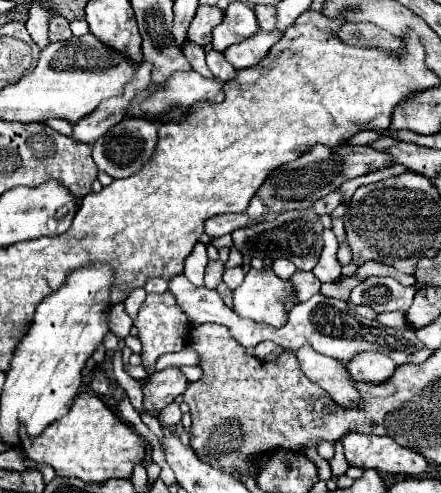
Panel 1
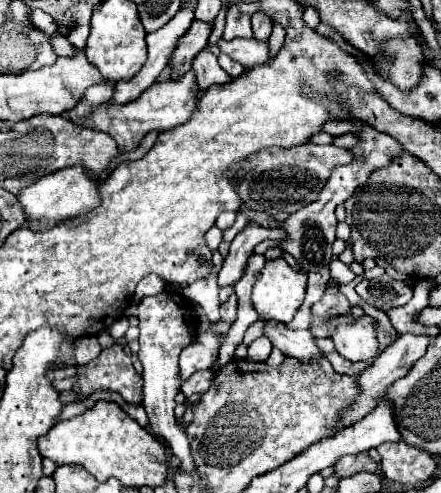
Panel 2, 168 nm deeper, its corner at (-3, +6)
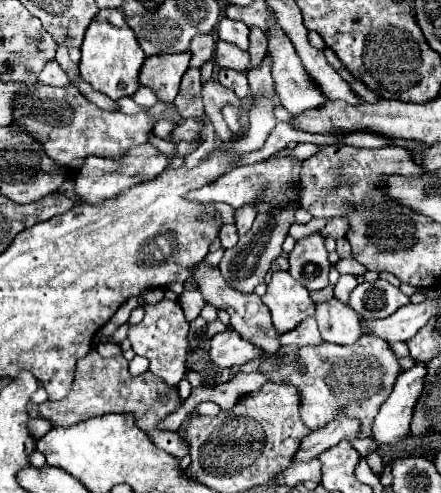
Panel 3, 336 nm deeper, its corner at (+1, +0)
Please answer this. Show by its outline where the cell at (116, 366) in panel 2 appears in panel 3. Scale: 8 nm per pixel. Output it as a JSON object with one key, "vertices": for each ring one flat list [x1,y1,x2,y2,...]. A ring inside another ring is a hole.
{"vertices":[[90,352,82,360,78,360,72,390,68,392,66,398,62,398,58,402,48,400,38,406,30,404,28,412,30,412,30,416,54,420,54,426,72,426,72,424,84,422,88,418,110,414,110,412,132,414,136,420,136,426,142,428,154,440,154,444,158,444,158,448,166,450,168,454,172,454,176,458,182,458,188,454,186,444,182,444,182,436,178,432,158,430,158,422,164,416,168,416,170,412,174,412,178,406,178,400,170,400,168,406,160,404,156,400,160,390,162,390,162,384,158,384,158,380,154,380,154,376,150,376,150,372,144,372,140,376,130,376,128,362,122,354,114,356,114,358,102,358,98,352]]}

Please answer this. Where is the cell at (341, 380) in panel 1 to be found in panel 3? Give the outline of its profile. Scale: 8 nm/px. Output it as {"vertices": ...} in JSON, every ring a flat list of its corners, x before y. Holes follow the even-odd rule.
{"vertices":[[200,262,192,274,198,280,198,288,202,290,204,298,214,304,220,310,226,310,230,314,230,326,248,342,252,342,254,346,276,354,280,348,280,334,274,330,272,322,270,322,270,310,264,306,264,302,260,300,258,294,244,294,234,290,232,286,228,286,228,282,224,282,222,274,218,268,208,268,204,262]]}

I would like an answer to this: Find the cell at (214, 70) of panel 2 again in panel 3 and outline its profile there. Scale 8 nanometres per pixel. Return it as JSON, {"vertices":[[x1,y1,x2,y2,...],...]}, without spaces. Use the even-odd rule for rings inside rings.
{"vertices":[[210,78,208,82,202,84,202,98,204,98,204,108,206,108,206,116,212,120,216,134,222,142,230,140,230,132,222,120,220,108,222,104,238,104,238,98,234,96,234,92,226,86,222,86,218,80]]}

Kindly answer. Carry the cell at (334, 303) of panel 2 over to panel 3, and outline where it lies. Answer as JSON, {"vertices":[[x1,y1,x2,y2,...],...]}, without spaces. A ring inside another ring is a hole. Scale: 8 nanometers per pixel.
{"vertices":[[308,316,294,330,282,334,282,346,292,344,292,340,296,346,318,346,318,344,322,344,322,338,320,338,320,332,316,326,316,318]]}

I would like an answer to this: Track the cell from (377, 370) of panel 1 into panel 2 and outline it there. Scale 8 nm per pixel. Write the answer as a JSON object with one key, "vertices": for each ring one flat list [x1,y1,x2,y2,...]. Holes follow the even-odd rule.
{"vertices":[[362,316,354,326,338,326,330,336,336,350,350,362,364,362,378,354,374,318]]}

